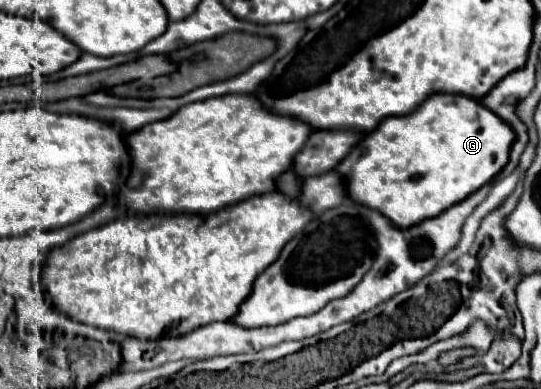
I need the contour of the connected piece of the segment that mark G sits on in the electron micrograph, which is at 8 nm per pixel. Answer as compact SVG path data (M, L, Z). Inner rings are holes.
M436 93L436 97L428 97L428 101L410 115L384 119L372 133L368 133L368 137L364 137L364 147L356 145L336 171L340 171L348 181L348 195L354 201L378 209L396 227L406 229L422 219L440 215L444 209L464 201L470 193L492 181L508 163L512 143L512 127L480 101L472 97L448 97L448 93Z

